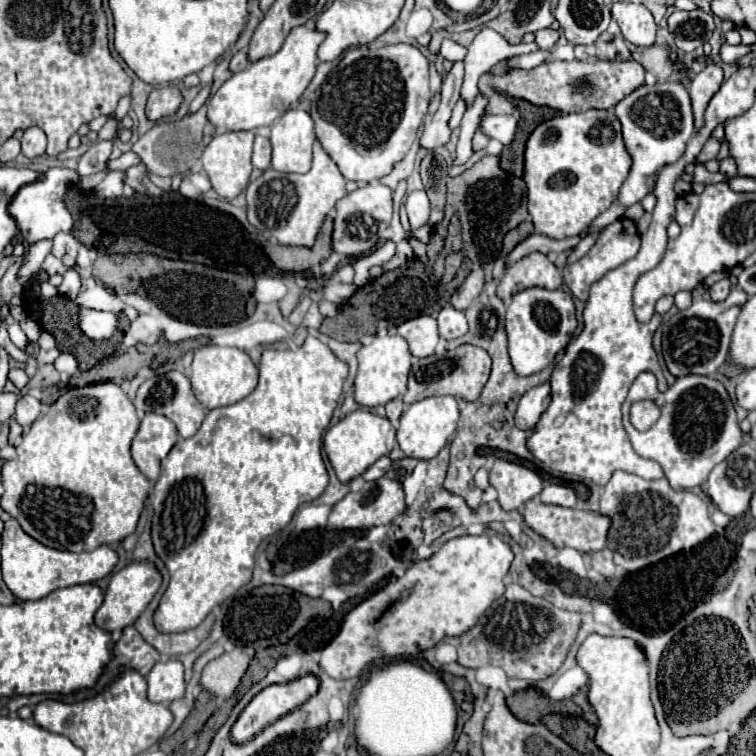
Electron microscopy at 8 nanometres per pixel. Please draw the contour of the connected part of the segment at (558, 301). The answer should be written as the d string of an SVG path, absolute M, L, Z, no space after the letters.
M532 287L516 293L506 311L506 335L508 335L508 353L516 375L534 375L546 369L556 355L566 349L574 331L578 327L576 307L572 295L562 289L542 289Z

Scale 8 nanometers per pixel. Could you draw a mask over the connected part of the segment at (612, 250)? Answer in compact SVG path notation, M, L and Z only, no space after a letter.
M620 217L600 233L600 237L596 239L596 245L582 259L578 259L576 263L564 267L564 283L568 285L568 289L572 291L574 297L586 301L592 283L602 279L610 269L618 267L620 263L632 259L638 253L638 249L640 249L640 233L636 229L636 223L632 219L622 219Z

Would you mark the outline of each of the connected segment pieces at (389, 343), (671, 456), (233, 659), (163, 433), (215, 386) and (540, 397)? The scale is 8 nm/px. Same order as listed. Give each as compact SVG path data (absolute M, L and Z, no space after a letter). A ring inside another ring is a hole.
M400 335L376 337L372 343L364 345L358 353L358 375L354 381L354 399L362 407L380 407L388 401L402 397L406 393L406 379L410 371L410 351L408 343Z
M642 373L630 387L622 407L622 417L634 451L644 459L660 463L674 489L700 487L708 479L712 467L724 461L742 441L732 401L724 385L712 377L686 375L684 379L676 379L666 393L660 393L656 389L655 376ZM636 401L654 401L660 407L660 419L644 433L636 431L630 423L630 405Z
M236 647L234 651L224 653L218 659L210 661L200 677L204 691L212 693L214 697L232 697L240 683L240 677L244 675L252 659L254 659L252 647Z
M146 413L136 437L132 439L132 459L150 483L156 483L162 471L162 459L178 439L176 425L158 413Z
M206 345L194 353L194 361L190 367L190 381L196 399L206 409L216 409L238 403L240 399L250 395L258 383L258 369L242 349Z
M542 383L540 387L534 387L532 391L524 393L516 411L516 427L520 427L522 431L532 431L540 421L540 415L546 411L548 403L550 383Z

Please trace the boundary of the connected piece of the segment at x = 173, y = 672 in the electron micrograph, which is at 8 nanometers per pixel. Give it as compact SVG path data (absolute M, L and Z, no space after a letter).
M168 659L156 663L146 677L148 699L152 703L170 703L184 695L184 667L178 659Z

